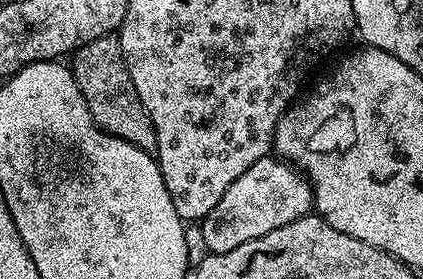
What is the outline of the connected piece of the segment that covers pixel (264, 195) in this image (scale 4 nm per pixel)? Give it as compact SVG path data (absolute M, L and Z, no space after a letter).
M267 156L256 160L244 176L240 176L220 196L220 204L208 212L208 216L201 219L202 245L209 253L232 252L232 248L240 248L240 244L248 244L248 240L256 240L256 236L265 236L275 228L284 228L284 224L292 224L292 220L300 220L305 214L311 213L314 206L314 192L310 188L310 179L301 170L290 165L289 162L277 157Z

